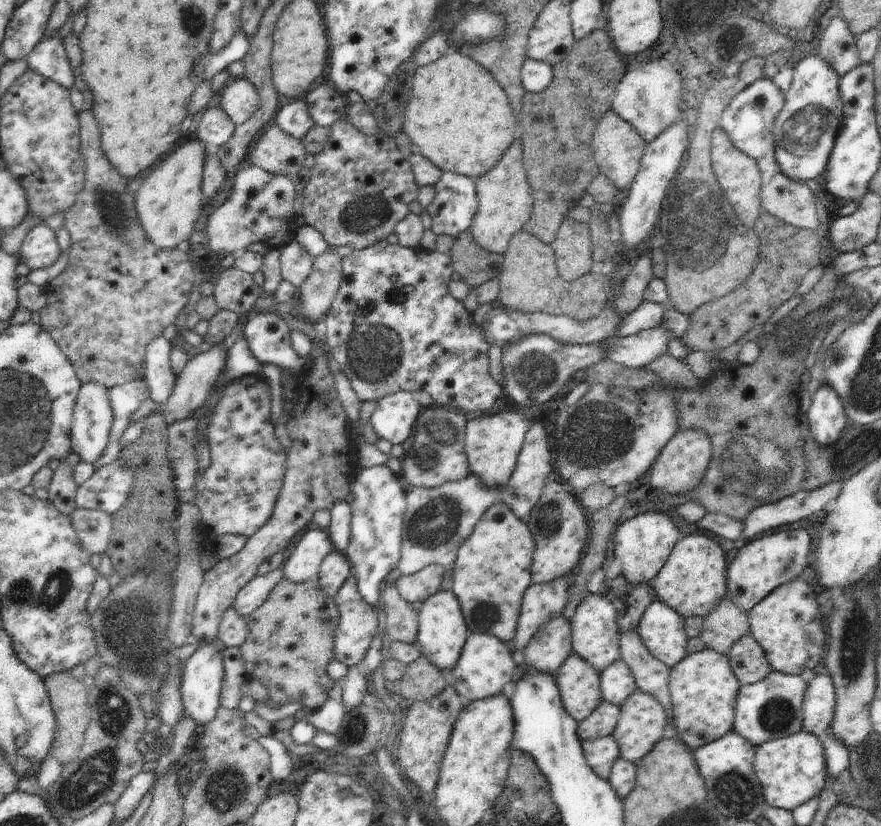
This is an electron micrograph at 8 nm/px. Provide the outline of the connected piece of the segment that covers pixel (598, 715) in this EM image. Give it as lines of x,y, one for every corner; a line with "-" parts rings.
602,700
596,710
577,726
582,741
595,741
613,734
621,713
621,707

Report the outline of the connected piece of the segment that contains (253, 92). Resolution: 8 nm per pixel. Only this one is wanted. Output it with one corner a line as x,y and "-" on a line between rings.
246,78
226,84
215,102
235,125
244,124
259,109
259,90

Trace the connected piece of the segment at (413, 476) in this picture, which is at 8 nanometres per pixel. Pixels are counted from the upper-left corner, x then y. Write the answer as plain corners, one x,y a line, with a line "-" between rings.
438,404
422,409
415,422
414,443
406,453
400,453
399,476
407,490
439,487
447,482
461,481
470,474
467,454
464,452
465,428
469,419
470,416
465,413

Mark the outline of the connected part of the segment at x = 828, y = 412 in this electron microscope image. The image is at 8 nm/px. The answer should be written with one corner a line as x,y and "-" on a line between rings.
823,384
815,393
808,409
810,436
817,447
821,449
836,444
844,430
848,429
845,410
839,394
829,385

